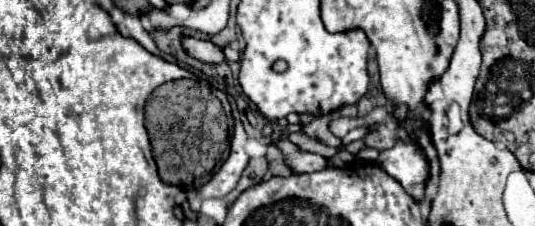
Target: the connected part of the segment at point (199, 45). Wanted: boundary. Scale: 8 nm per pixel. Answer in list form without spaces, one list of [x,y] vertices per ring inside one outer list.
[[[182,36],[180,44],[192,58],[196,58],[196,60],[200,60],[204,64],[220,64],[220,62],[224,62],[222,48],[216,46],[210,40],[198,40],[198,38],[192,38],[192,36]]]

